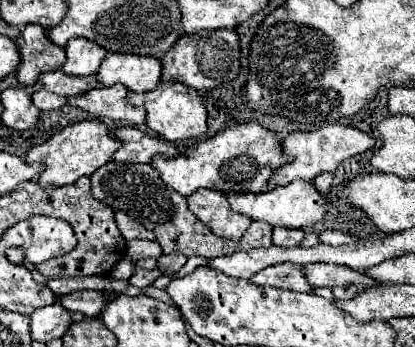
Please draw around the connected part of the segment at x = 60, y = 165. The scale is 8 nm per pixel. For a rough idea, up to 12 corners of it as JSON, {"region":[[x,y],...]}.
{"region":[[101,121],[65,127],[27,151],[39,187],[93,175],[119,141]]}

